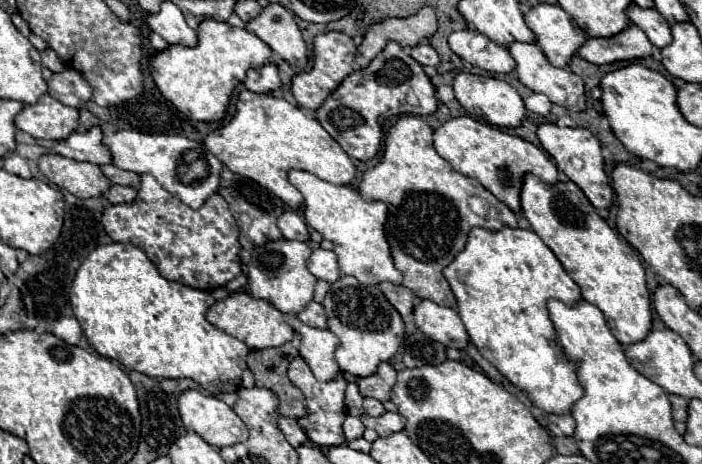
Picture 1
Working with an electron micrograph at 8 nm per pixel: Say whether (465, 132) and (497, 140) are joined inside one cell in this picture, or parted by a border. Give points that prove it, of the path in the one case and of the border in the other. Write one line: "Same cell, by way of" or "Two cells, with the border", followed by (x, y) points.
Same cell, by way of (498, 145)

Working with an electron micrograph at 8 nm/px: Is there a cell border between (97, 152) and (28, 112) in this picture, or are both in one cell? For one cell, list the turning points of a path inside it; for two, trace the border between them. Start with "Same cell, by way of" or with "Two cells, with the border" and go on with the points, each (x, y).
Two cells, with the border (35, 141), (37, 139), (44, 139), (49, 141), (64, 140), (64, 138), (70, 136), (72, 132), (77, 131)

